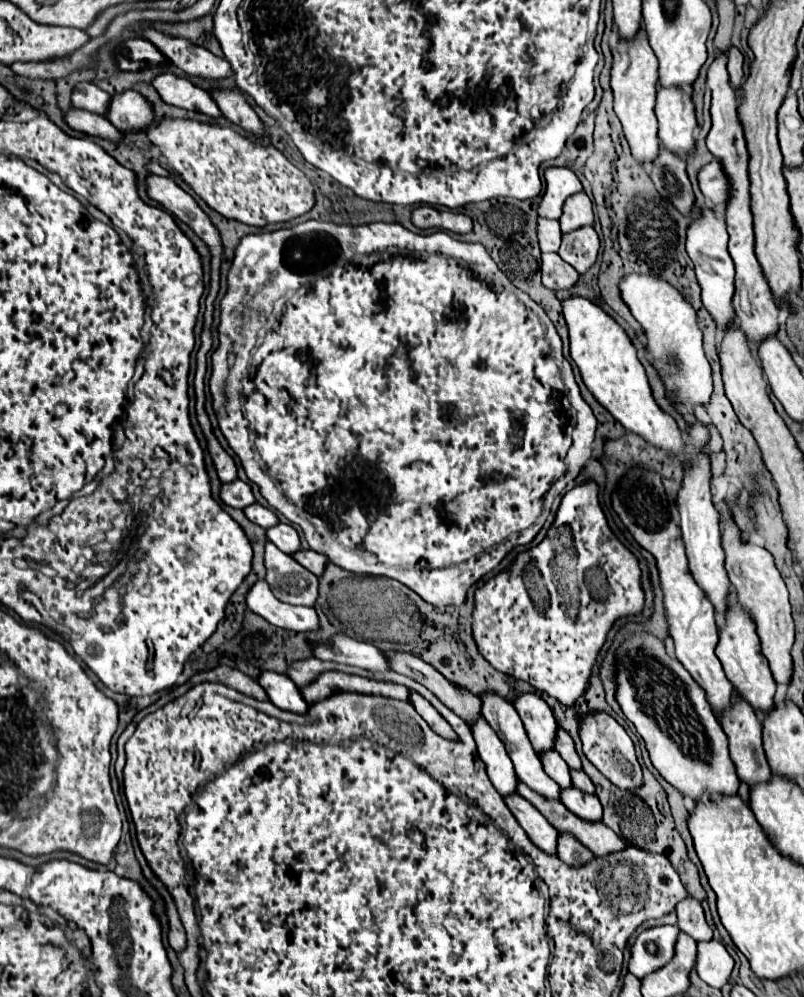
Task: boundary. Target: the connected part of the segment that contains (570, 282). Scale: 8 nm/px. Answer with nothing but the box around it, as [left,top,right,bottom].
[542,254,580,290]

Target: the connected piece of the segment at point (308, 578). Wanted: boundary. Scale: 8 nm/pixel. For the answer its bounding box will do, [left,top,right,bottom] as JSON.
[264,542,318,606]

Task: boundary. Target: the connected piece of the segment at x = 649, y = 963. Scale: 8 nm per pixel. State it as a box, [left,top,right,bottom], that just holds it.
[628,926,680,980]

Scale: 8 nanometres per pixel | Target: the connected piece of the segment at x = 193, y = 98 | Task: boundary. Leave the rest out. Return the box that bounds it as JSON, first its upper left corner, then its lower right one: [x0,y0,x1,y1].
[152,74,222,118]

